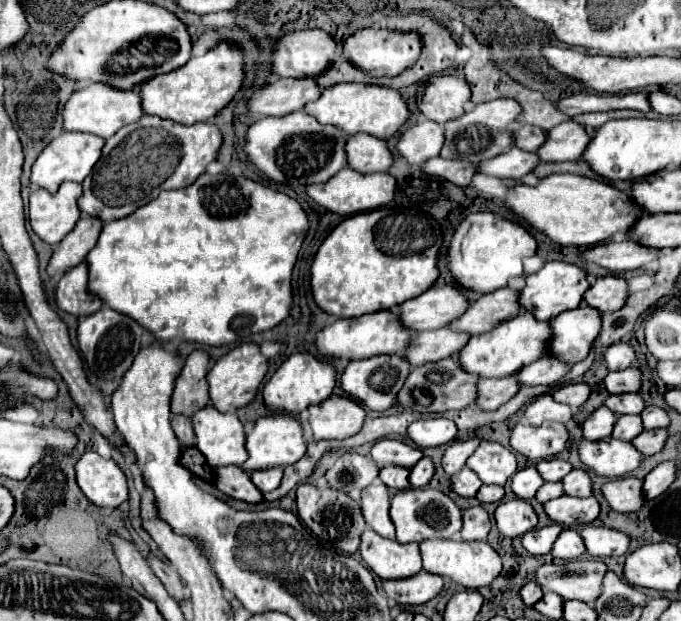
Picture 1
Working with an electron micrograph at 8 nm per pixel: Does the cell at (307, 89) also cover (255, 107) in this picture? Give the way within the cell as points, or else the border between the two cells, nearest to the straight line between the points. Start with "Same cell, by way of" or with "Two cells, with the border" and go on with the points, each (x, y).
Same cell, by way of (259, 103)

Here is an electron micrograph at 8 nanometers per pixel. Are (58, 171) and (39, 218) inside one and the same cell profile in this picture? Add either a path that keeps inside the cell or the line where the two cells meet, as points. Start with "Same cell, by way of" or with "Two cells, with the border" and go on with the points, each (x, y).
Two cells, with the border (32, 188), (46, 190), (47, 193), (56, 195), (64, 182), (83, 183)

